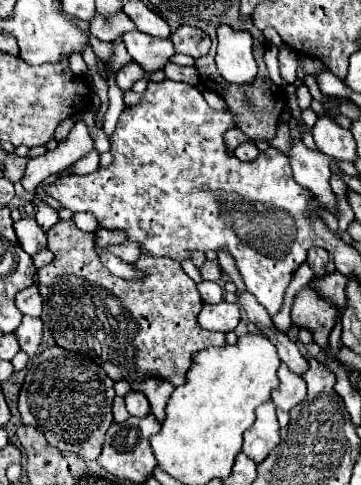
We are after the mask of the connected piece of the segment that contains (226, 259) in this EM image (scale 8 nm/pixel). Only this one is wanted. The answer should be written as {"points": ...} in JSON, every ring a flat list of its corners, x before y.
{"points":[[220,249,220,251,218,251,218,261,220,261,222,271,224,271,224,273,228,275,228,279,238,287,238,291,246,291,244,279,242,279,242,275,240,275,240,273,238,273,238,269,236,269,234,257,232,257,226,249]]}

